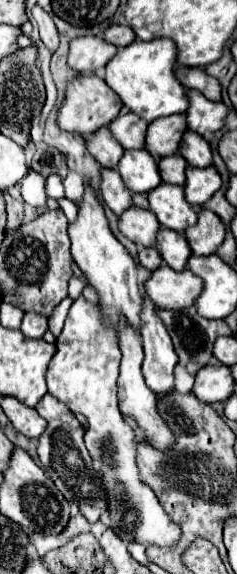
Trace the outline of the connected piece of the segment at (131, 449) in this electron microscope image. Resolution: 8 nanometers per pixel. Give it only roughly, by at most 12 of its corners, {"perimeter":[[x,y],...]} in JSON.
{"perimeter":[[77,298],[47,388],[87,418],[113,532],[165,548],[181,528],[139,480],[117,408],[118,338]]}

